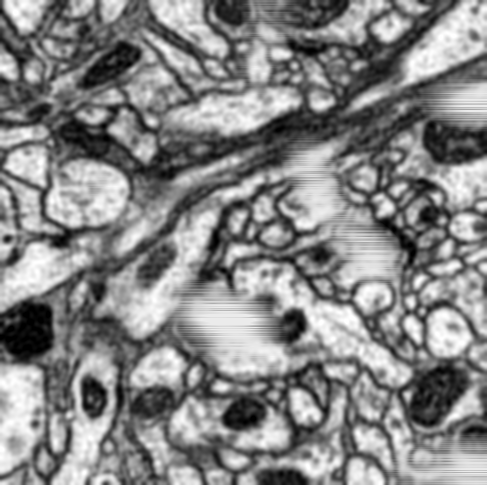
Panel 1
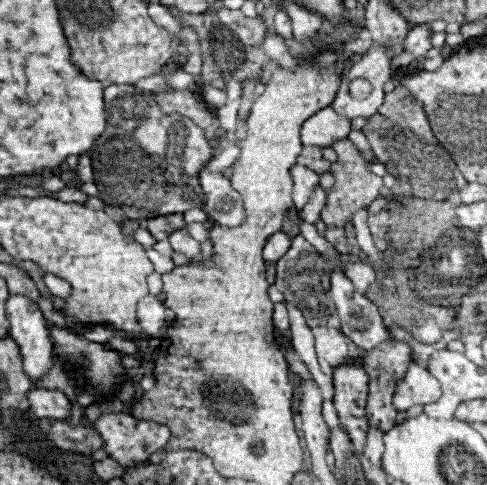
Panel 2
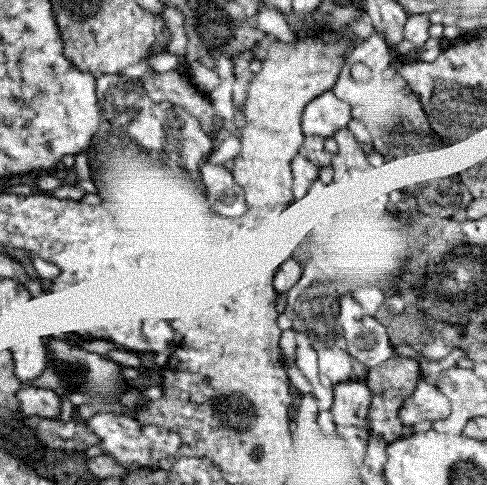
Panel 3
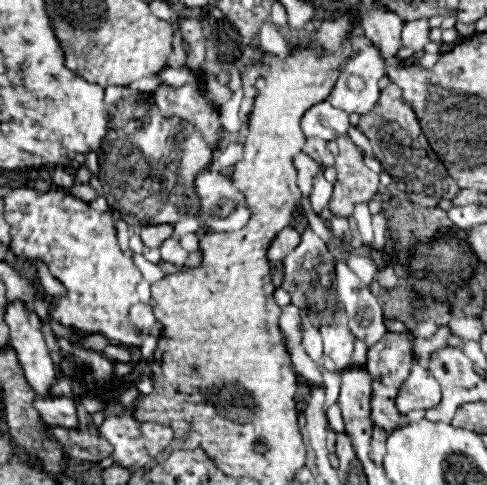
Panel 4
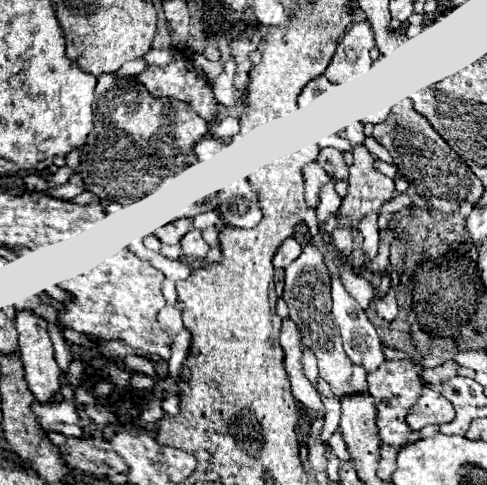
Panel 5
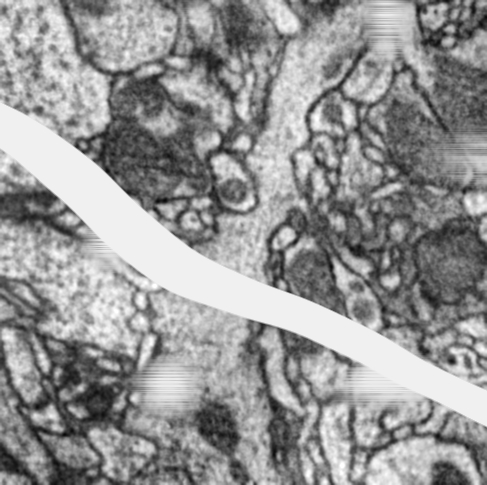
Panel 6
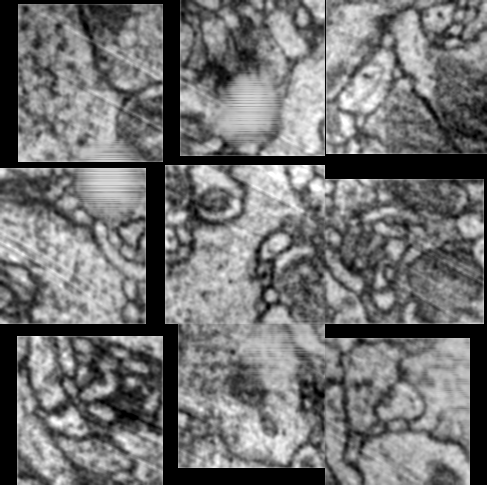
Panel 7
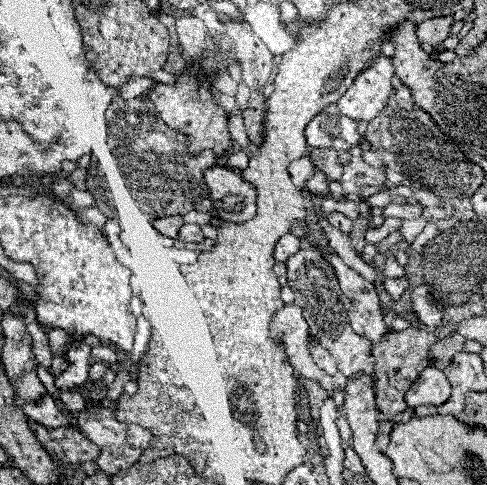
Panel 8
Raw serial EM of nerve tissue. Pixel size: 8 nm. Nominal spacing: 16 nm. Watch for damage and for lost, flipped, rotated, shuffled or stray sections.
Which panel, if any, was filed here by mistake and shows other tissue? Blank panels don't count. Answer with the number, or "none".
1

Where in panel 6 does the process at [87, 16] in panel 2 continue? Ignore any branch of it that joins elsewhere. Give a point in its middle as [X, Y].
[122, 27]

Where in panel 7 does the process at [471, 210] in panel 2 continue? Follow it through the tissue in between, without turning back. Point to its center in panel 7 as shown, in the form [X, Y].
[471, 225]

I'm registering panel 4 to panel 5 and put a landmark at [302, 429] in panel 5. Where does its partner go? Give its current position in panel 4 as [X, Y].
[301, 400]

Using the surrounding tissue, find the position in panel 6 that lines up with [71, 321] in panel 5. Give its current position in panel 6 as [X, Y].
[51, 330]

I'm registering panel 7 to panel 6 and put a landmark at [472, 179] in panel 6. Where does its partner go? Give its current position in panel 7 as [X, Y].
[466, 205]

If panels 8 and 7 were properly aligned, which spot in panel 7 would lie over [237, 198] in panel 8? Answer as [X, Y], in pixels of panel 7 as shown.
[221, 194]

